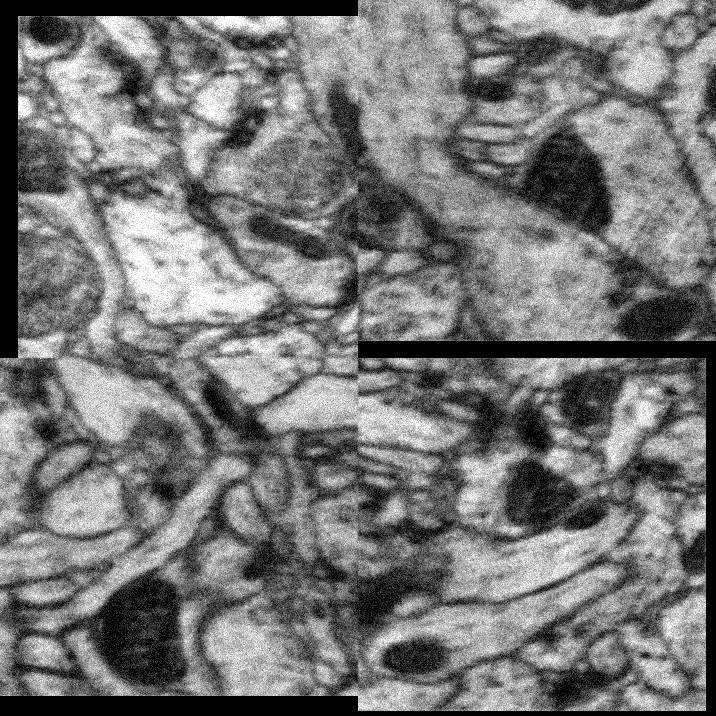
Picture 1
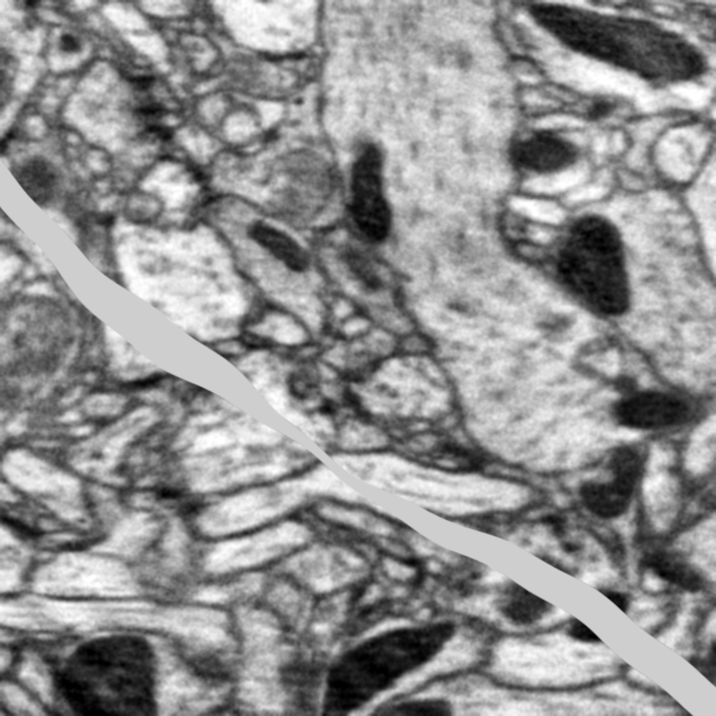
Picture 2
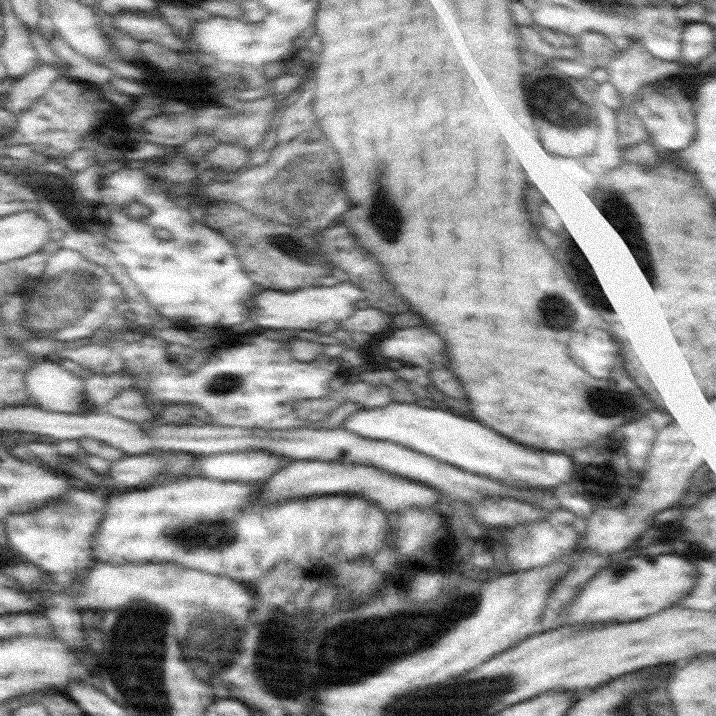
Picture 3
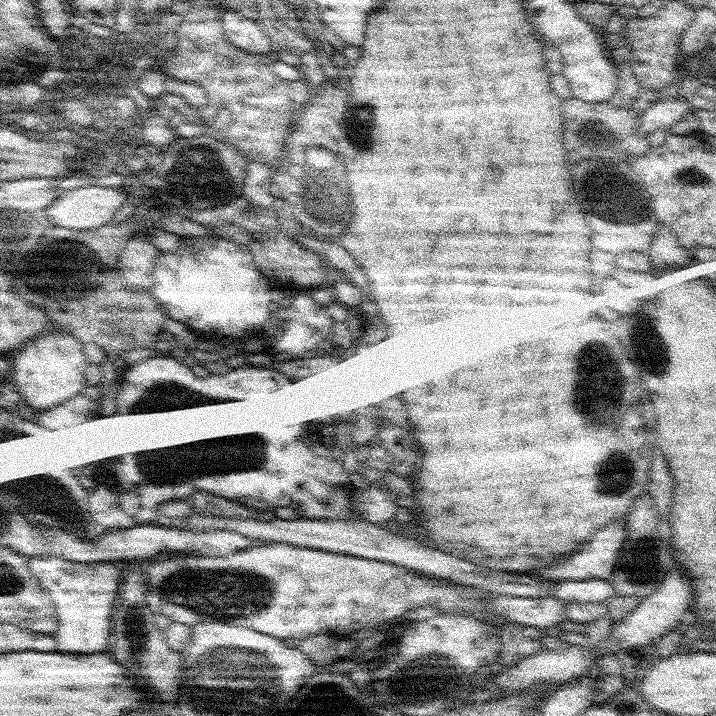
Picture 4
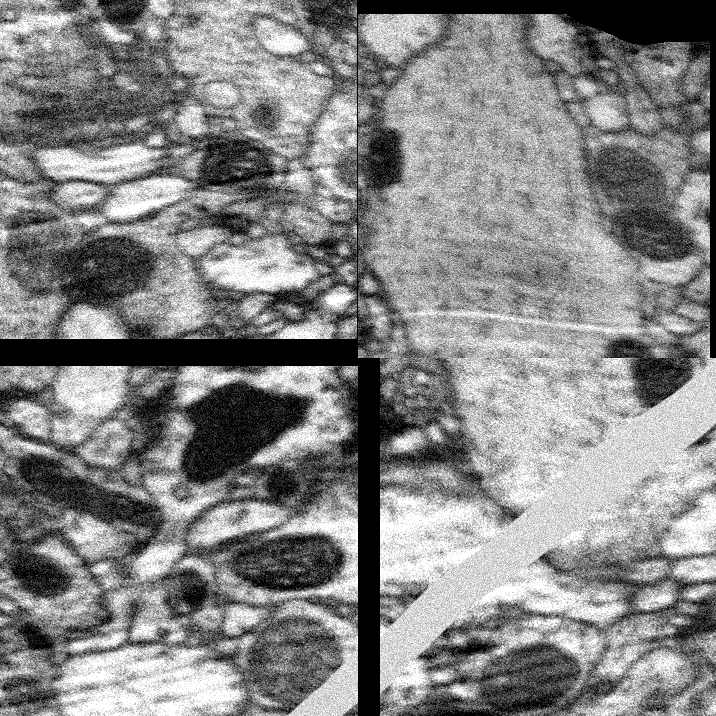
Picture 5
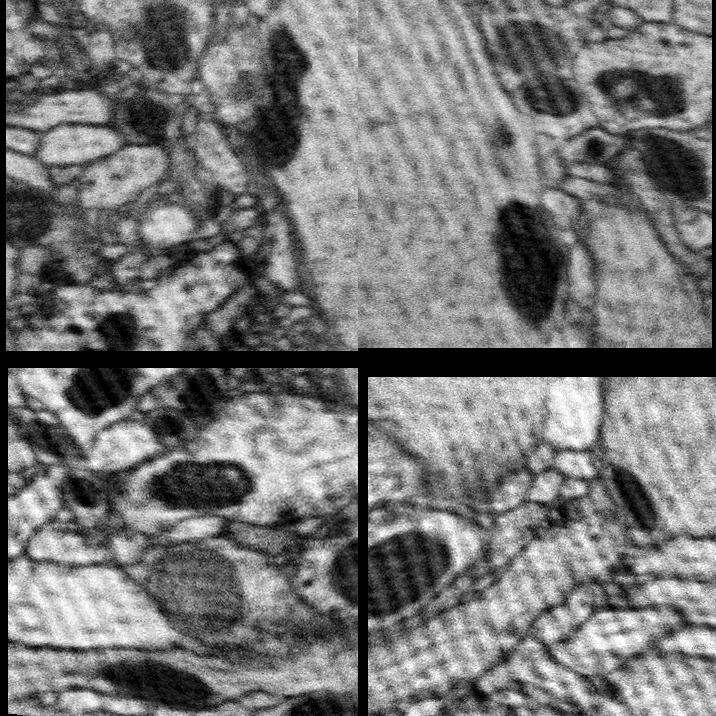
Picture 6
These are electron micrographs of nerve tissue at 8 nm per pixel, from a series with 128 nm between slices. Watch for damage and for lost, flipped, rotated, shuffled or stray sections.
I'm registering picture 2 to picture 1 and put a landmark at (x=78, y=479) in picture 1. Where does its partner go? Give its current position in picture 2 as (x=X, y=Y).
(x=42, y=559)

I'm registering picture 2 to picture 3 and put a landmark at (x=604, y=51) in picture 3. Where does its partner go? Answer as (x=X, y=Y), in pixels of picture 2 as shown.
(x=633, y=101)

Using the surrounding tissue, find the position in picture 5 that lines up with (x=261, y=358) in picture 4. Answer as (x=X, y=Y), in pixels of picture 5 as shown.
(x=309, y=318)

